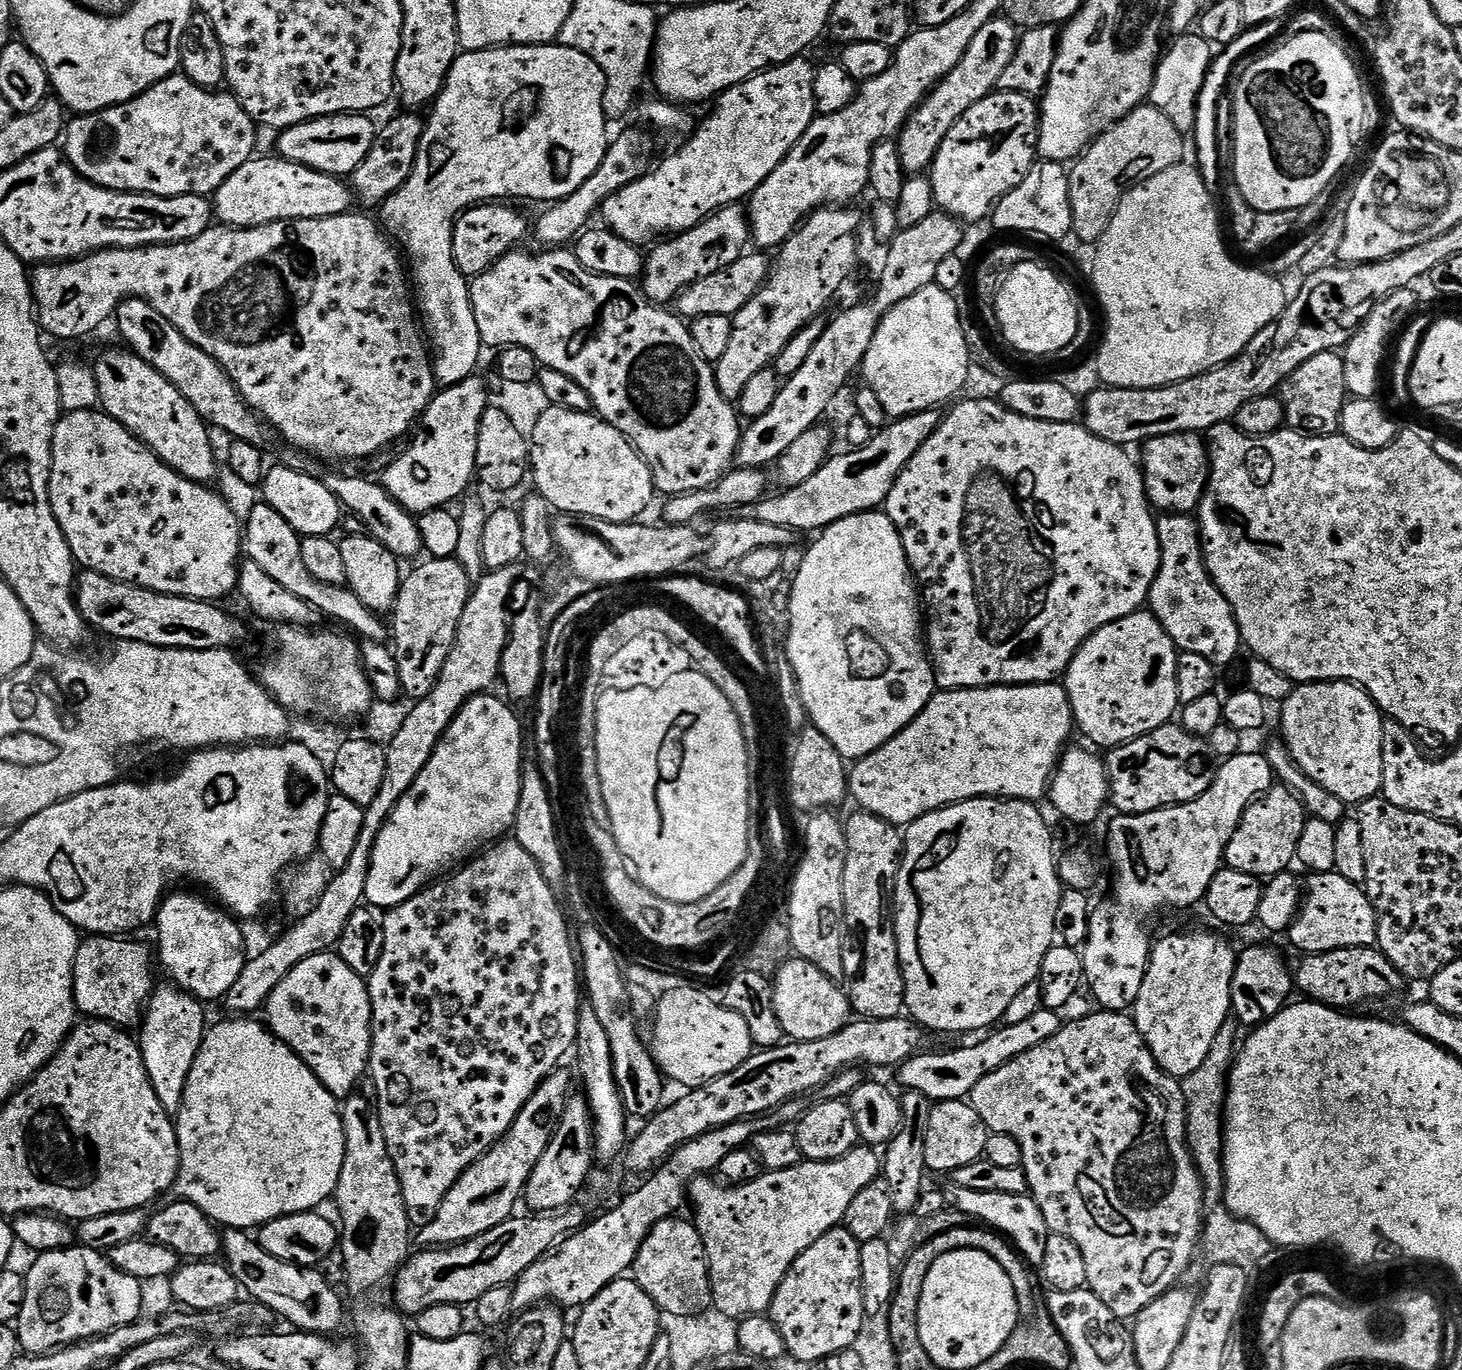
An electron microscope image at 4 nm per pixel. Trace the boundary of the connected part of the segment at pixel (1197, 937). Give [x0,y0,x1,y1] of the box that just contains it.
[1134,932,1237,1078]

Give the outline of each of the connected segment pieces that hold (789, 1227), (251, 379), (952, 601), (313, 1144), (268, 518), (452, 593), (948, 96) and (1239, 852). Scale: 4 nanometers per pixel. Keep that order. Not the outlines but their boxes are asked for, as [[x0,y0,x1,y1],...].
[[690,1146,881,1322],[30,214,438,462],[882,398,1160,690],[175,1018,346,1230],[242,502,390,642],[392,557,472,701],[898,18,1018,174],[1224,786,1305,878]]

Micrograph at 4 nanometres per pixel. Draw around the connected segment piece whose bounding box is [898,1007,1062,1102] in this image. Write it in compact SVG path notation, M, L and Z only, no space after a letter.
M1041 1007L1030 1018L1017 1022L1015 1026L1004 1024L995 1030L989 1031L985 1040L977 1044L968 1044L965 1048L952 1048L949 1052L927 1052L903 1060L898 1066L900 1084L908 1092L916 1092L923 1096L925 1101L939 1102L941 1100L968 1100L974 1086L986 1078L986 1074L994 1074L998 1066L1006 1066L1018 1054L1026 1054L1026 1050L1034 1050L1034 1046L1042 1046L1055 1032L1060 1031L1062 1020L1059 1020L1053 1009Z

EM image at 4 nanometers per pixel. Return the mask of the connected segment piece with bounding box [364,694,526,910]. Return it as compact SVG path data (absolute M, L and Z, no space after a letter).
M492 695L473 696L462 706L438 742L430 762L426 762L426 770L418 774L414 786L406 790L402 802L394 806L386 826L382 826L382 834L378 834L378 842L374 846L370 878L366 878L364 895L365 901L373 909L397 908L453 866L467 861L485 846L499 841L513 827L515 812L518 810L520 766L526 751L526 736L520 733L520 720L512 713L513 705L508 702L503 704L498 697Z

